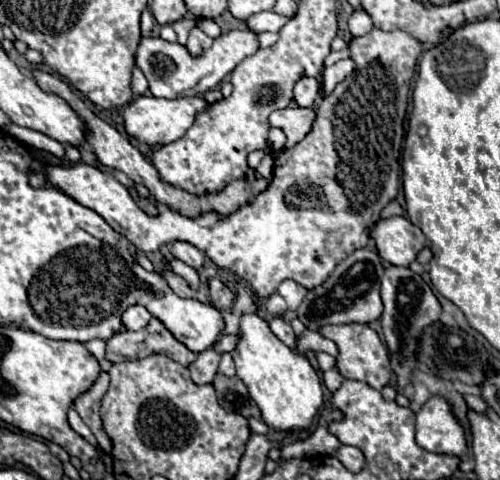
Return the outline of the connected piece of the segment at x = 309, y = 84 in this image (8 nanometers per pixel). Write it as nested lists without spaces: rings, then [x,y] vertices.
[[[302,77],[294,87],[294,97],[300,107],[312,107],[320,93],[320,81],[314,77]]]

